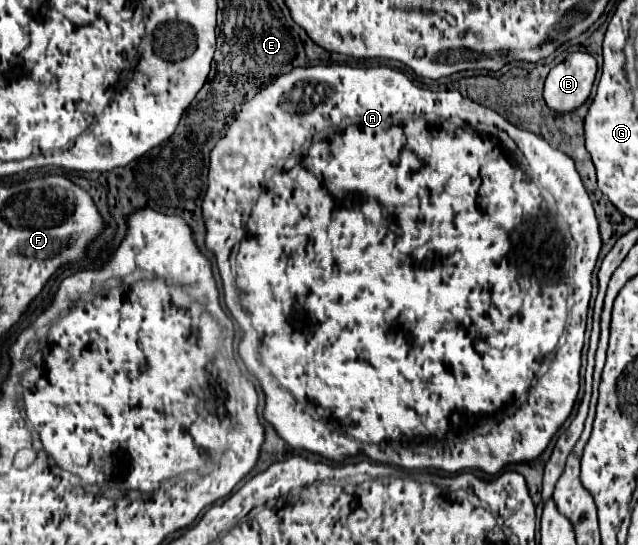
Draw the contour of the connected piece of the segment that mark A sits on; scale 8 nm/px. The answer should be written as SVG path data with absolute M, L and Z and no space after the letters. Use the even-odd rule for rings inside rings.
M316 65L316 67L296 67L286 75L280 75L266 89L262 89L256 97L246 101L242 109L234 115L234 119L226 125L224 137L214 145L210 153L210 169L208 169L208 189L202 201L202 217L206 225L206 247L214 253L224 288L225 303L238 327L242 331L242 339L238 345L238 355L248 367L248 373L258 379L260 389L266 397L264 419L274 427L280 439L284 439L292 449L308 451L318 457L324 457L334 463L344 463L350 457L366 455L368 459L384 465L398 465L404 469L438 469L446 473L462 473L462 471L482 471L486 475L496 475L504 467L512 463L526 463L538 459L548 447L554 433L568 419L576 395L578 395L578 371L580 371L580 353L584 347L586 320L592 291L592 271L596 267L602 246L598 219L594 215L592 199L588 197L578 171L574 169L574 161L560 153L554 145L550 145L544 137L520 129L507 119L498 115L488 107L474 103L472 99L462 97L458 91L428 91L416 87L404 73L390 67L350 67L350 65ZM570 285L574 285L574 307L568 311L568 295ZM550 355L550 369L540 375L540 367Z

